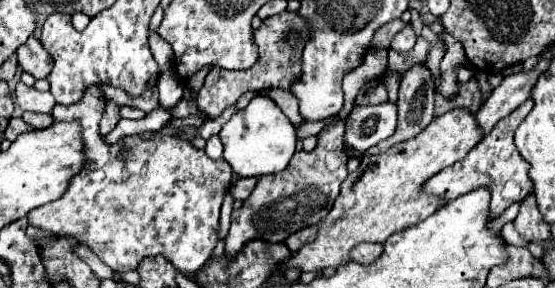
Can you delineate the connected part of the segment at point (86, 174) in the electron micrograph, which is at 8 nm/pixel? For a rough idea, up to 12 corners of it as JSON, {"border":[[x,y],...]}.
{"border":[[89,85],[85,163],[29,225],[113,271],[147,255],[197,271],[233,171],[171,135],[101,143]]}

